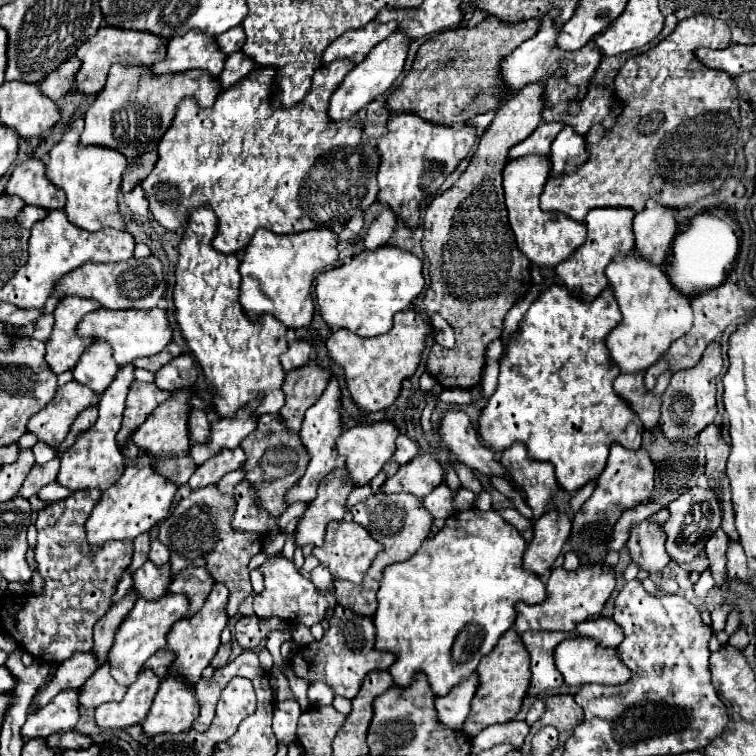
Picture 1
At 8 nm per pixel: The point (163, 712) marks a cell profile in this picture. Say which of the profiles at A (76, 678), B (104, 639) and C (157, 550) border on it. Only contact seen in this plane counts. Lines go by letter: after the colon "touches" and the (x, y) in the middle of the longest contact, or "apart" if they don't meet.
A: apart
B: apart
C: apart

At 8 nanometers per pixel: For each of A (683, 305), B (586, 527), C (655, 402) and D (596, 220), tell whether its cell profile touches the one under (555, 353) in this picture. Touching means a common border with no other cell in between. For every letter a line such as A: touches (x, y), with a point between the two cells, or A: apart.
A: touches (612, 329)
B: touches (608, 455)
C: touches (626, 403)
D: touches (575, 296)

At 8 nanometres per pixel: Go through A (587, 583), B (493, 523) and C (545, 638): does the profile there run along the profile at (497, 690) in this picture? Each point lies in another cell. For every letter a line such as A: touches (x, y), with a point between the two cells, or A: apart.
A: touches (516, 631)
B: touches (492, 649)
C: touches (528, 662)

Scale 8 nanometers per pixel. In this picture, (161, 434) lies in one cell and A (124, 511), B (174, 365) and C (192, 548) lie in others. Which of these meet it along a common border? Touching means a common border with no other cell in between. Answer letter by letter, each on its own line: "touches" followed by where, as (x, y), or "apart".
A: touches (147, 455)
B: touches (182, 389)
C: apart

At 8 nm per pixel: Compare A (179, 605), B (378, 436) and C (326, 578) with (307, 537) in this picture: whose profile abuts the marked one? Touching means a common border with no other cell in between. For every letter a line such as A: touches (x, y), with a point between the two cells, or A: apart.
A: apart
B: touches (347, 478)
C: apart

